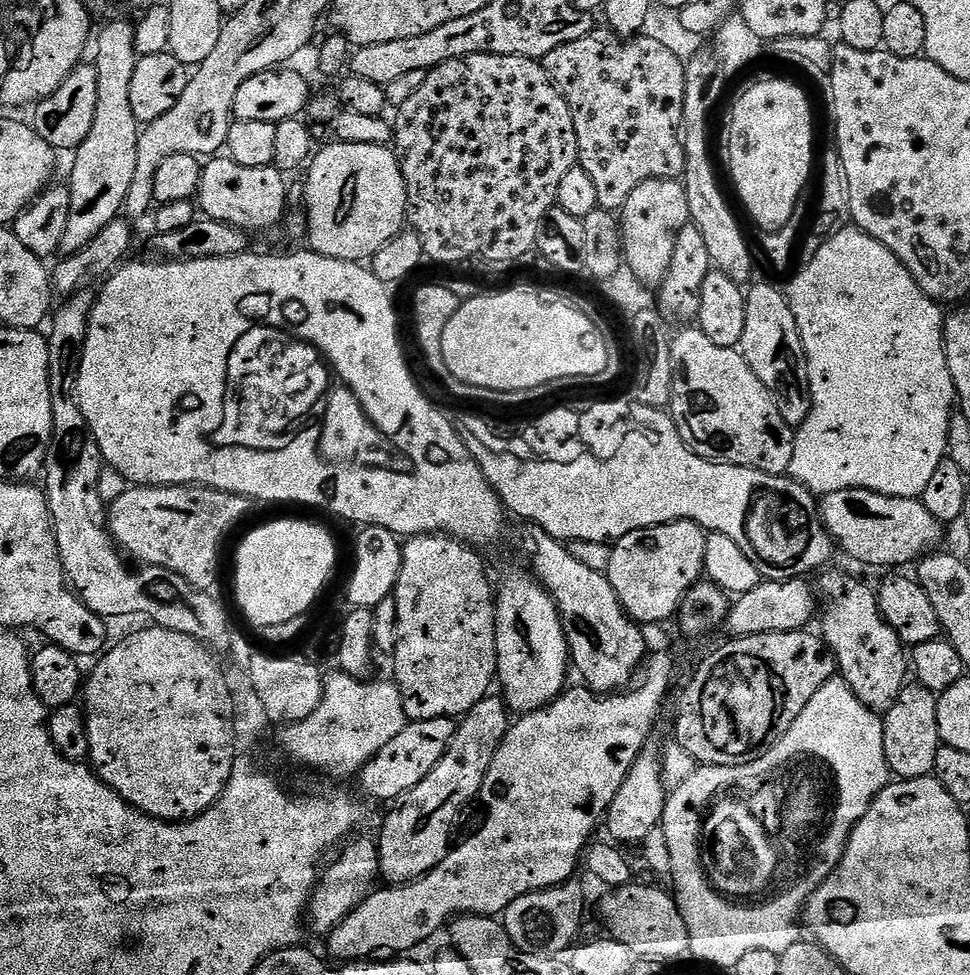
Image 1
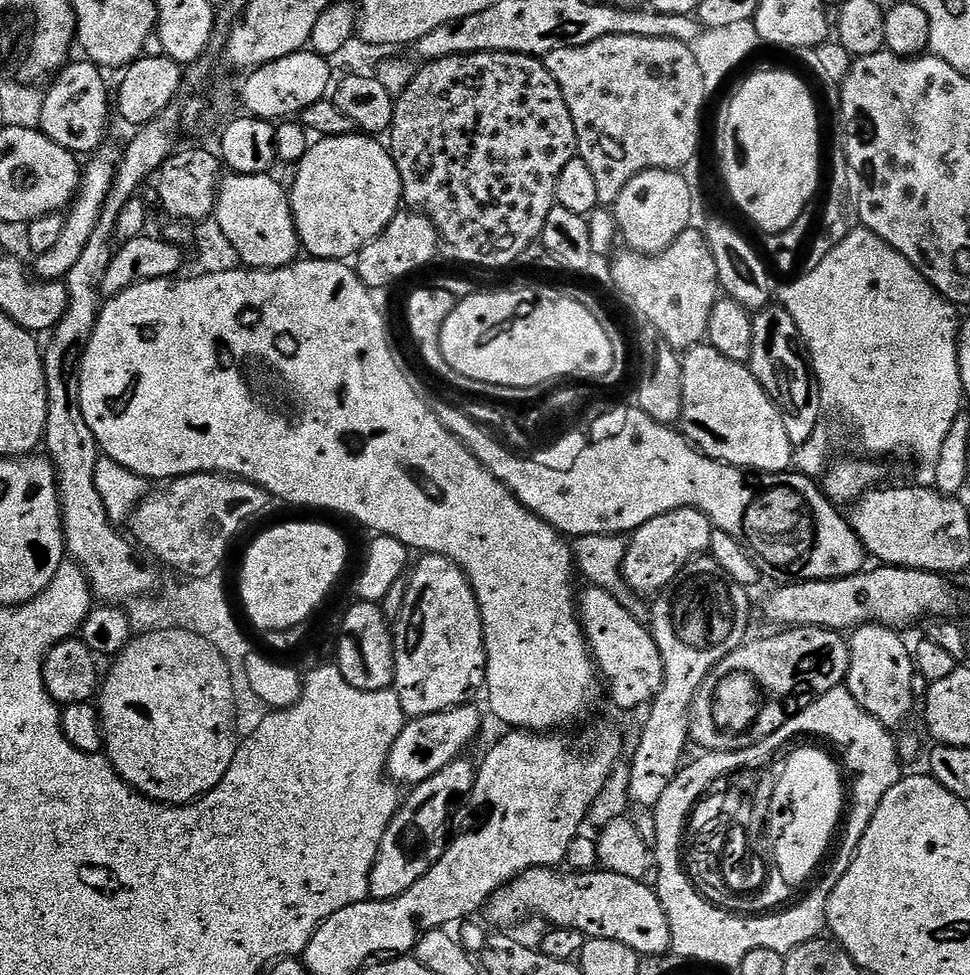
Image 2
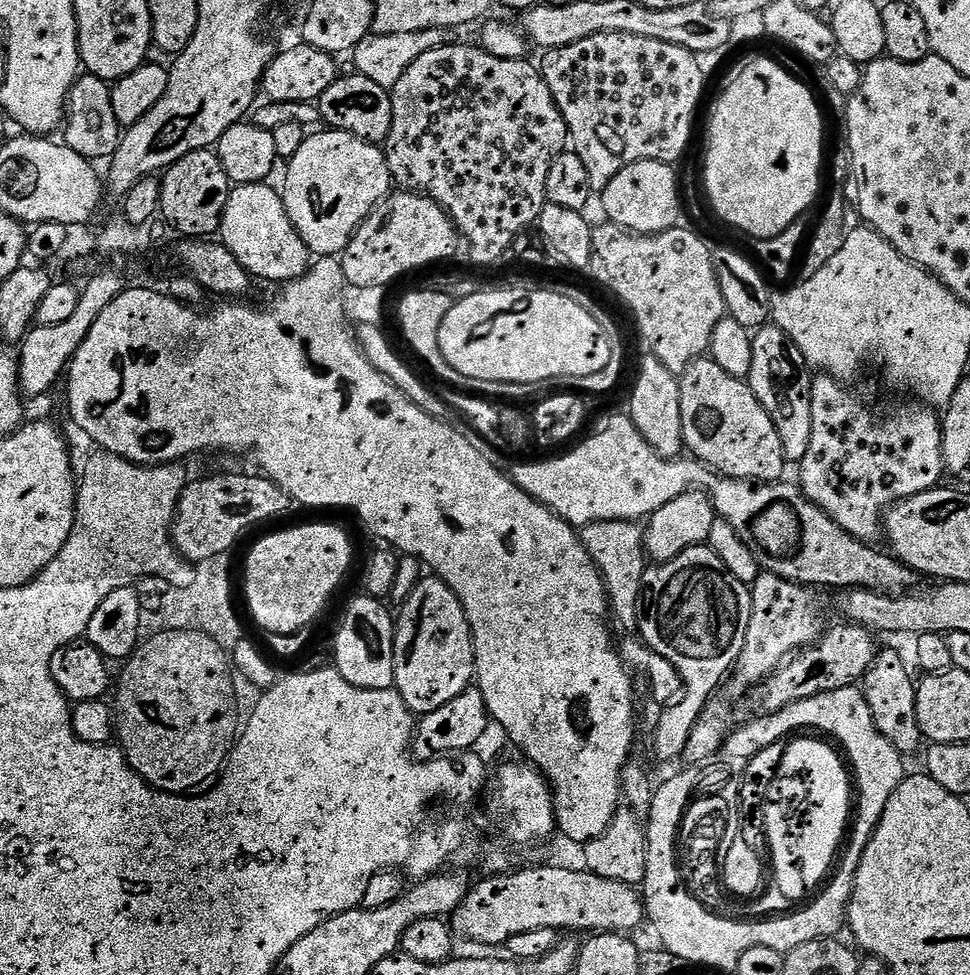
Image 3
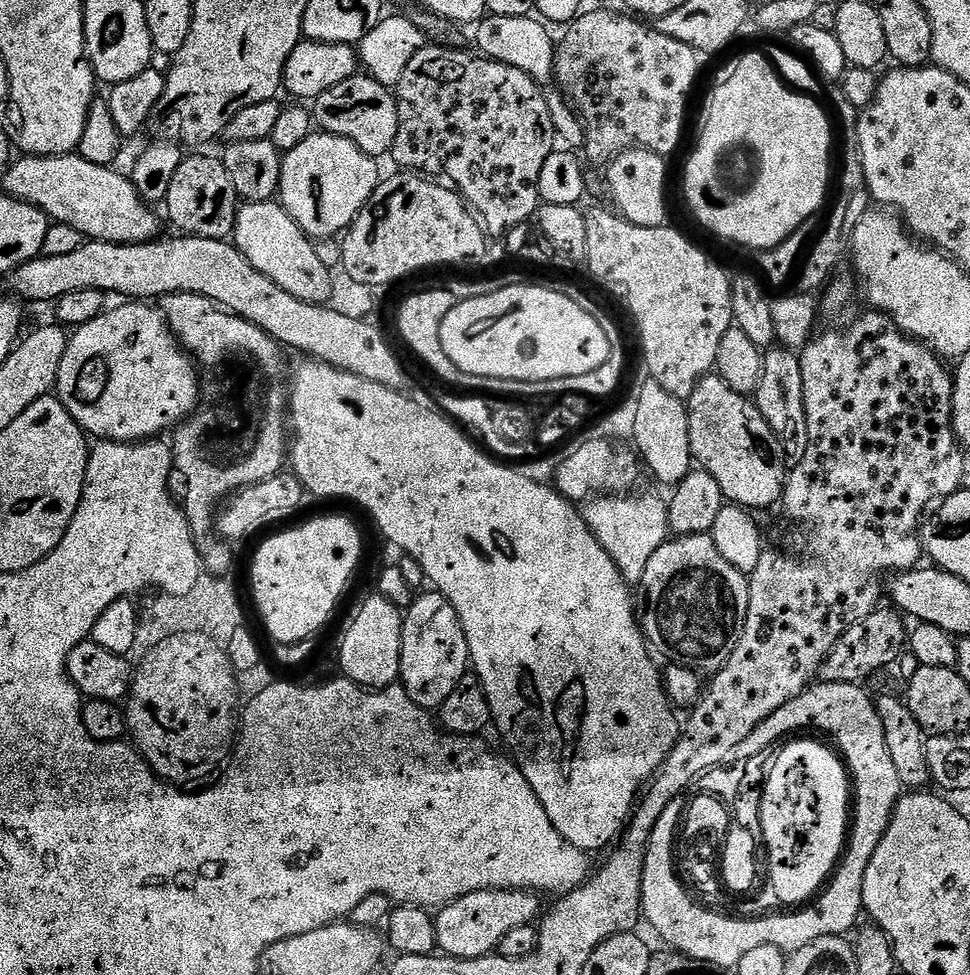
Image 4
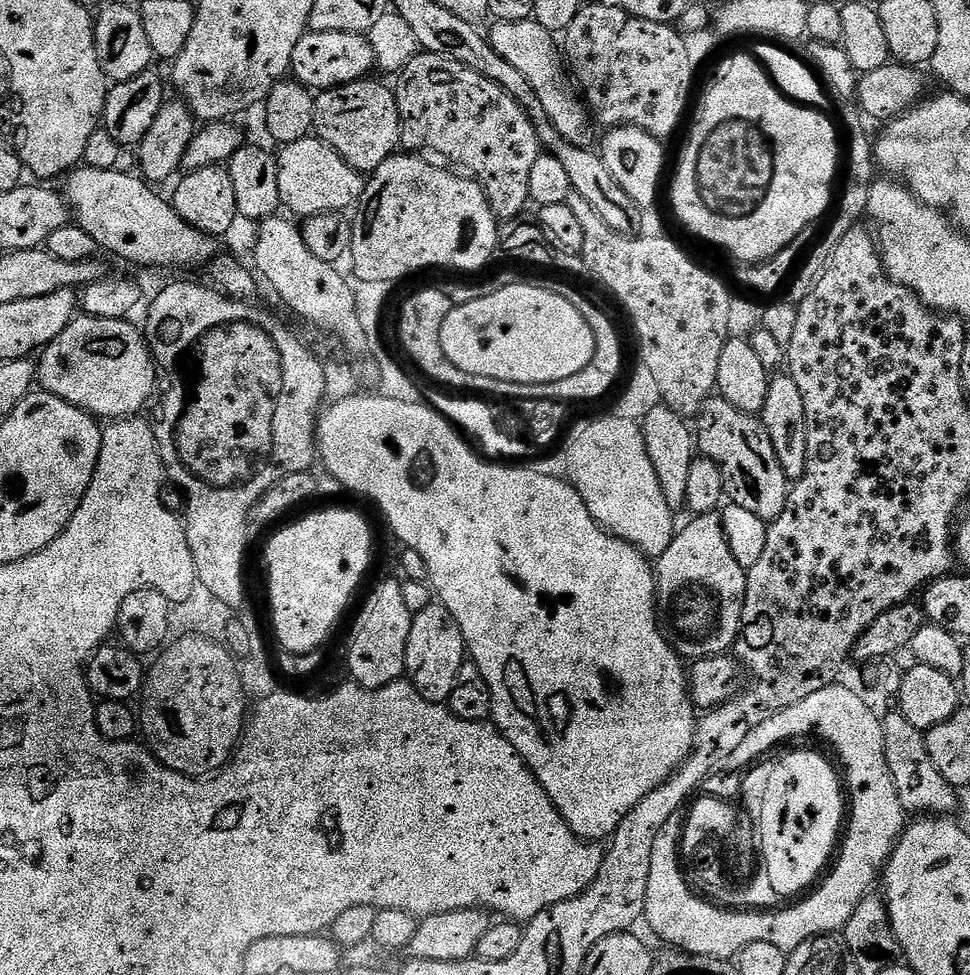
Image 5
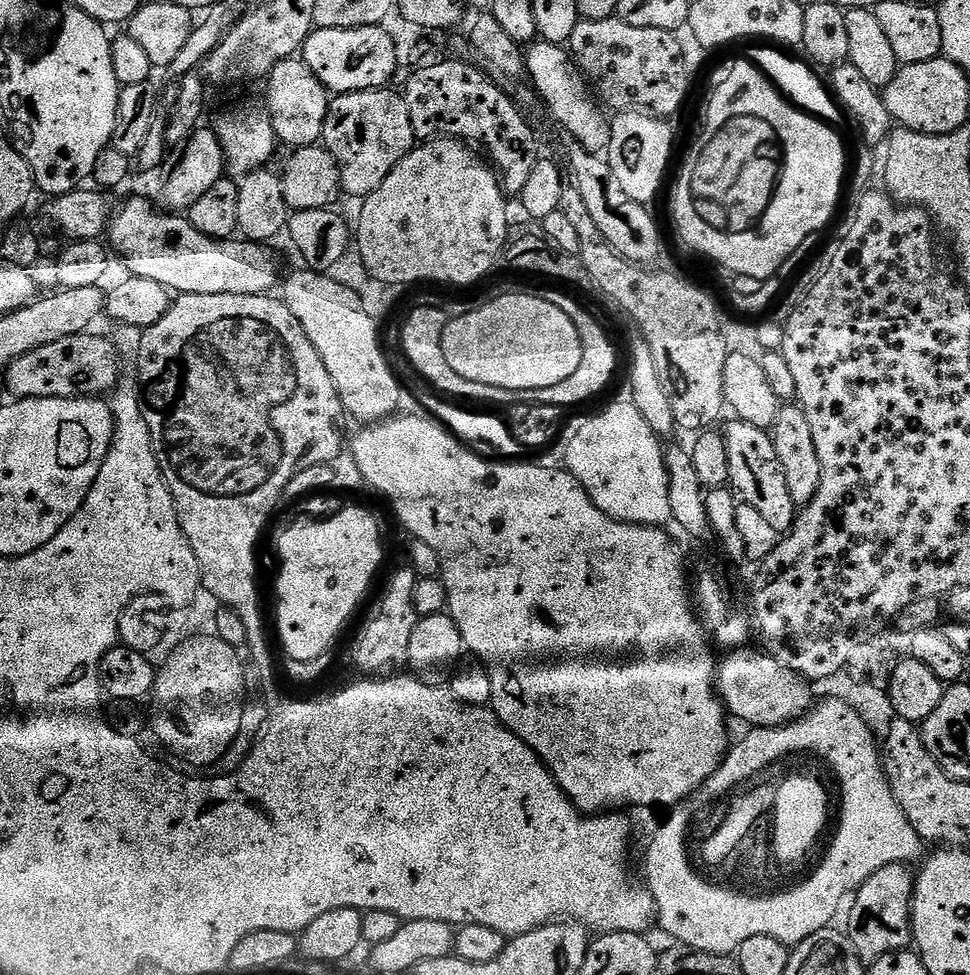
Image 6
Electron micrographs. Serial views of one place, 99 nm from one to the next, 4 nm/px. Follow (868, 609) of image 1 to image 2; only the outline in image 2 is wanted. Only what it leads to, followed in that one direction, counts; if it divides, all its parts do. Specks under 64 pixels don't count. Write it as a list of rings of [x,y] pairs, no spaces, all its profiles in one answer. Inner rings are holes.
[[[867,623],[860,628],[851,629],[846,640],[850,660],[850,670],[846,681],[848,693],[858,702],[858,706],[862,706],[866,710],[866,714],[873,716],[883,728],[889,730],[904,728],[902,726],[907,722],[908,715],[912,712],[912,702],[916,700],[916,696],[911,690],[911,676],[917,672],[914,663],[914,652],[910,644],[908,648],[907,642],[900,636],[903,635],[895,628]]]

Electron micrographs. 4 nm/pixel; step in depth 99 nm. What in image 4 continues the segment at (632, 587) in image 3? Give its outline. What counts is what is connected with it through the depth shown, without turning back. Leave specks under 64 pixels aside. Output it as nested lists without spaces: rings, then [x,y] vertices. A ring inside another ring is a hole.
[[[636,494],[601,495],[587,505],[588,509],[583,509],[582,515],[594,538],[598,538],[602,550],[606,550],[614,566],[618,566],[622,578],[628,585],[636,586],[639,585],[642,574],[646,574],[646,564],[654,552],[669,539],[669,501],[660,496],[632,495]]]

